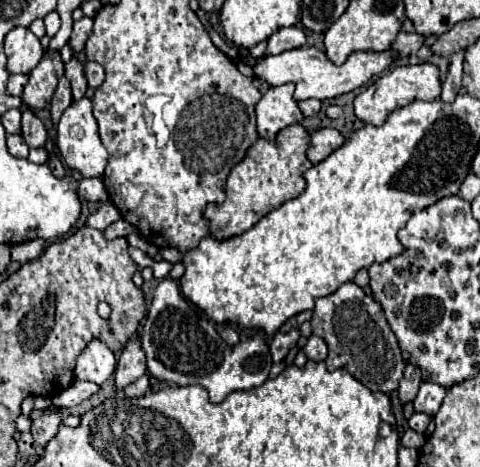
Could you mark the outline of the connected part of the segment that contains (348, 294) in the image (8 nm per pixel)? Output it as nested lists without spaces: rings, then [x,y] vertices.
[[[344,283],[336,293],[328,297],[320,297],[314,307],[314,315],[310,319],[312,333],[322,337],[328,345],[328,369],[364,369],[364,383],[370,387],[370,383],[378,385],[382,393],[392,393],[398,389],[398,381],[404,373],[404,359],[398,349],[398,341],[392,333],[392,329],[386,323],[384,311],[380,305],[372,299],[372,295],[366,295],[356,283]]]

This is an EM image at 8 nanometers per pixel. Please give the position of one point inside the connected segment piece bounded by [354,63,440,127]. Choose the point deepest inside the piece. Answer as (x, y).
(400, 86)

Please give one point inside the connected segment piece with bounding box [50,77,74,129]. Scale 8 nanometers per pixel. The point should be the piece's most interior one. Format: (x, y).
(62, 98)

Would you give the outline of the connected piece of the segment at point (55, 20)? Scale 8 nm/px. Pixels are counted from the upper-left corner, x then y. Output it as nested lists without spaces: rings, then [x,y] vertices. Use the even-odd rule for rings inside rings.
[[[56,11],[48,13],[48,17],[44,17],[44,25],[46,25],[46,35],[52,39],[58,33],[58,29],[60,29],[60,17],[58,17],[58,13]]]

